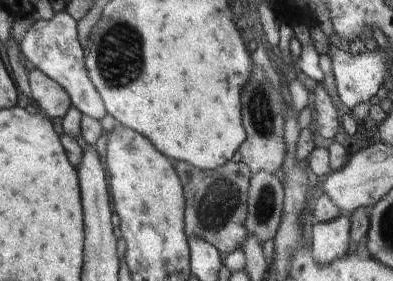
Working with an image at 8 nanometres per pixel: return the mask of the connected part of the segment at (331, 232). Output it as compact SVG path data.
M344 212L332 222L314 222L311 238L313 260L317 264L331 264L333 260L345 256L349 250L352 218Z

